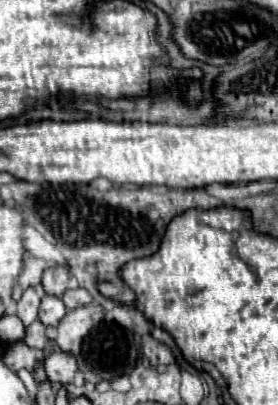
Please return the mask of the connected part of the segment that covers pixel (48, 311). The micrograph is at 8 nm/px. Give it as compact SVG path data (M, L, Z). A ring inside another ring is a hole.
M44 294L42 302L40 302L40 316L38 318L46 326L58 326L58 322L64 318L64 314L66 314L66 306L64 306L62 298Z

